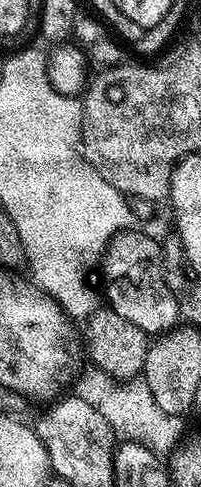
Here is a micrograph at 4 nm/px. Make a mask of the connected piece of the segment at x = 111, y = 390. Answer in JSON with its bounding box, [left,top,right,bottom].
[73,367,184,454]

